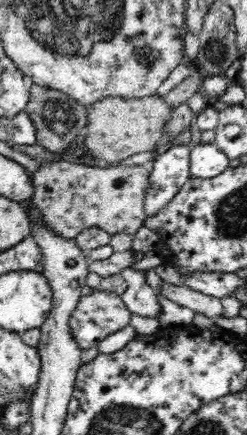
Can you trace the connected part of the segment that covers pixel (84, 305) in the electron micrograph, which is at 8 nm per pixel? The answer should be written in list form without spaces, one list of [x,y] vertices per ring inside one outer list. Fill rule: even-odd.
[[[94,291],[90,296],[81,296],[76,310],[70,316],[70,332],[81,349],[95,348],[106,336],[129,326],[131,315],[120,295],[111,291]]]

